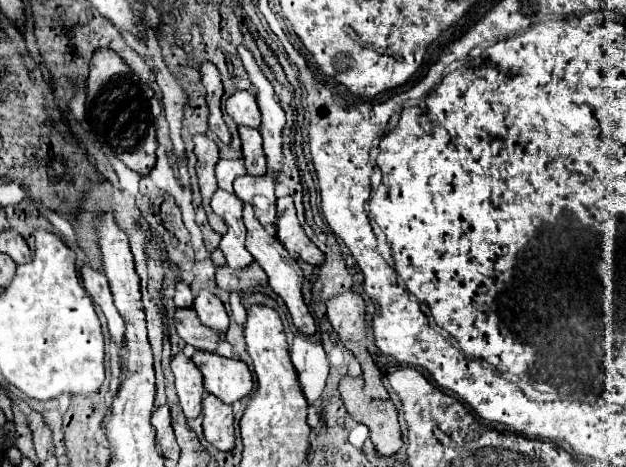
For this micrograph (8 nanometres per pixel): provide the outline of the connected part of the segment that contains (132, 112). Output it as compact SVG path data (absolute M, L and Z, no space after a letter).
M101 47L101 51L93 53L87 77L87 101L85 101L87 121L93 133L97 133L99 141L111 147L115 157L121 159L131 171L139 175L147 175L155 167L157 159L155 157L157 139L149 109L151 97L153 89L147 83L143 83L129 69L129 65L119 55L115 55L115 51Z

